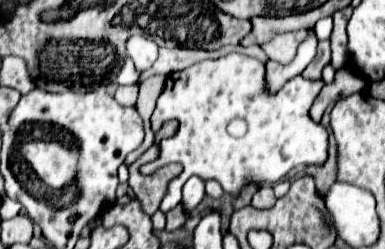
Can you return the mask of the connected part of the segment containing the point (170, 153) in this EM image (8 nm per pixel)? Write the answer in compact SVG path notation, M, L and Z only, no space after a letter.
M231 53L215 61L201 61L183 71L175 71L167 77L165 89L157 99L157 107L151 115L153 129L157 131L163 121L179 119L179 131L163 139L159 143L159 157L151 163L145 163L139 171L143 175L151 175L155 169L179 163L183 165L183 173L169 181L167 193L161 201L161 211L169 211L181 203L181 187L191 177L197 175L203 181L215 179L221 183L227 195L239 197L241 191L249 185L263 185L263 183L277 183L283 175L287 175L295 165L319 165L327 159L327 129L315 123L309 117L309 109L323 87L323 79L305 79L297 75L289 79L283 89L275 95L267 95L265 91L265 63L259 59Z

